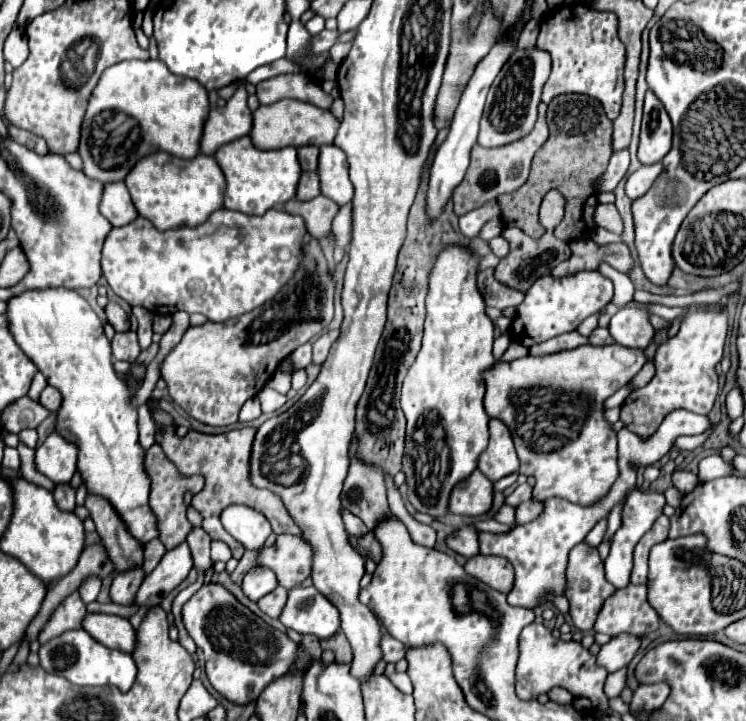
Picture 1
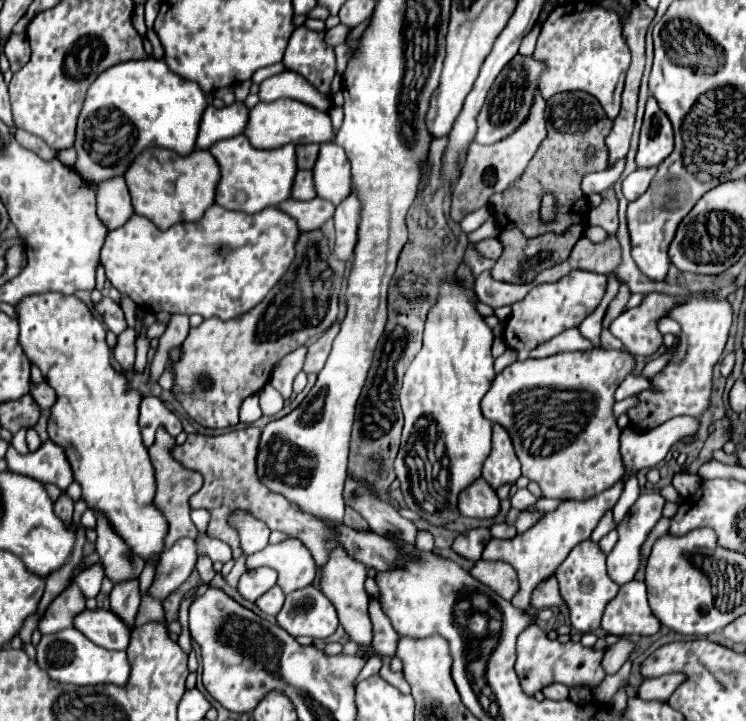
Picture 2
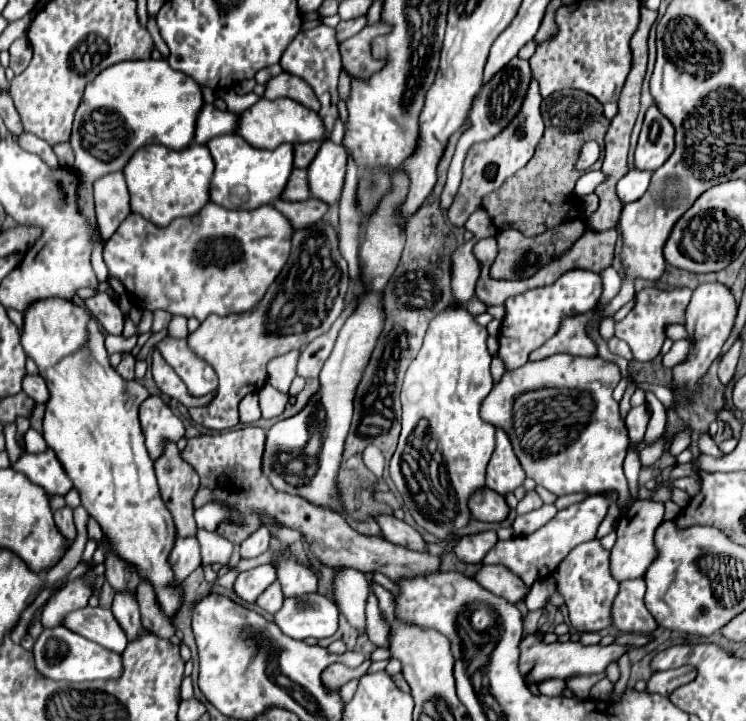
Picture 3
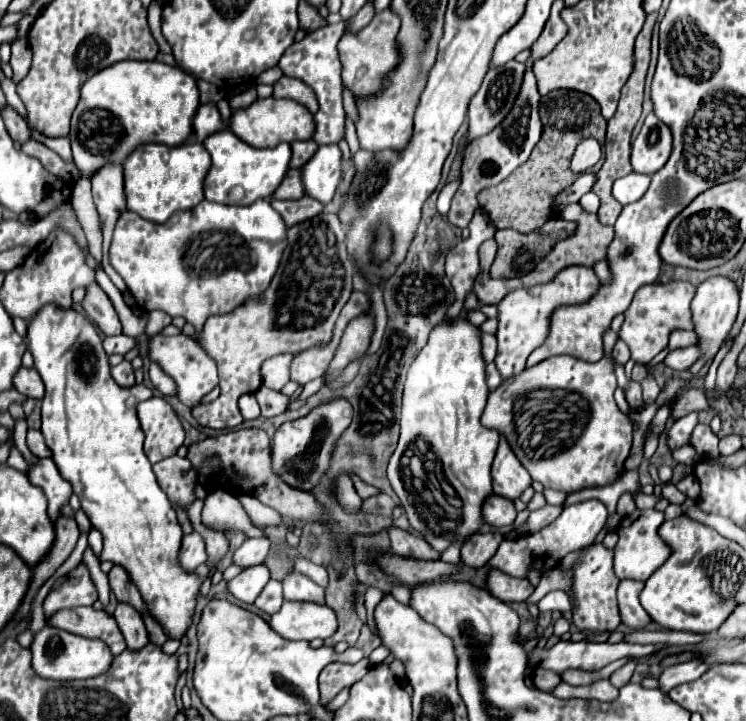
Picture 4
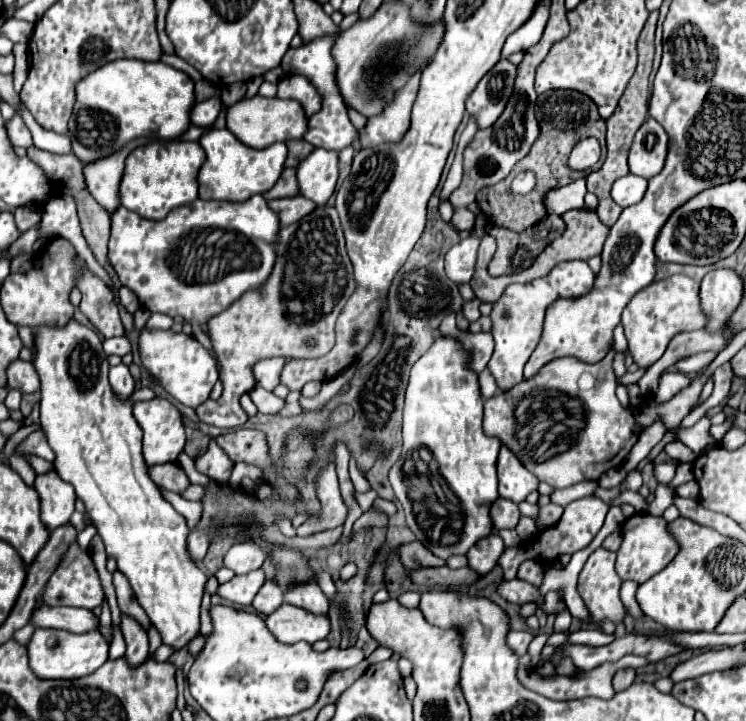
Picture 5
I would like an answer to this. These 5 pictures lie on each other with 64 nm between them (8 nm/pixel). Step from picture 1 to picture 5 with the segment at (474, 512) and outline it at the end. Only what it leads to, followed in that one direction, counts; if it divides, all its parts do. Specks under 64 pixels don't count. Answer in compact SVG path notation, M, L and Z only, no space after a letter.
M498 498L494 504L492 504L492 510L490 510L490 516L492 516L492 522L494 522L494 528L496 530L502 530L502 528L516 528L518 520L520 520L520 510L514 502L506 500L506 498Z

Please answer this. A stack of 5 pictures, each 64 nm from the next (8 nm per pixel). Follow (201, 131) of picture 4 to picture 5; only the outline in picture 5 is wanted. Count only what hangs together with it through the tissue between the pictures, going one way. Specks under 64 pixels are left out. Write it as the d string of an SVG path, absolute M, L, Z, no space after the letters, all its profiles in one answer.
M206 98L202 102L196 102L194 108L190 110L190 122L194 126L200 126L200 128L210 128L214 124L214 120L218 118L222 110L222 100L220 98Z

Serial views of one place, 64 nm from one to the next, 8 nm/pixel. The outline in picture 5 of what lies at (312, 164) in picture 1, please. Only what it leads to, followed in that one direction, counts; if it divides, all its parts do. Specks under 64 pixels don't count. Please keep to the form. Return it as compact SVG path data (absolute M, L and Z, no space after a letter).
M288 140L288 142L286 142L286 146L288 146L286 164L290 164L290 168L298 166L298 162L300 162L300 160L304 160L304 158L314 150L314 146L312 146L312 144L308 144L306 140Z

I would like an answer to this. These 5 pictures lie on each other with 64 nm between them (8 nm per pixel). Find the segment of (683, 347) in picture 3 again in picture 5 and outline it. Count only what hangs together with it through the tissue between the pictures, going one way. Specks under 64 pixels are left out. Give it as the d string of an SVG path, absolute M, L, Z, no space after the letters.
M702 352L702 354L690 356L690 358L686 358L686 360L680 360L680 362L676 364L676 368L678 368L680 372L684 372L684 374L692 374L692 376L694 376L694 374L700 372L702 368L706 368L714 358L716 358L714 352Z

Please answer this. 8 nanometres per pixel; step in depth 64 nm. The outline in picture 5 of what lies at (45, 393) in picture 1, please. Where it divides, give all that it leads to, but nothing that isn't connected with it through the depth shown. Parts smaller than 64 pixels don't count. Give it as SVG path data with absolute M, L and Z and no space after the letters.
M14 360L14 364L10 364L10 368L6 368L6 378L8 378L8 386L10 388L18 388L20 392L36 392L40 388L40 378L32 366L32 362L24 362L24 360Z

